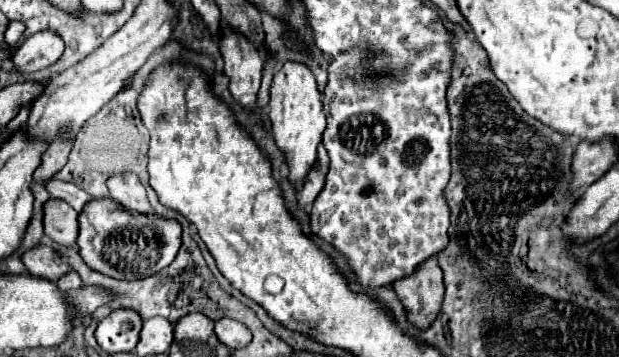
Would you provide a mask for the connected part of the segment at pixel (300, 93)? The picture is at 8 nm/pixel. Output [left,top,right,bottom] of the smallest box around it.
[269,61,325,189]

